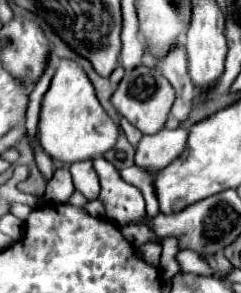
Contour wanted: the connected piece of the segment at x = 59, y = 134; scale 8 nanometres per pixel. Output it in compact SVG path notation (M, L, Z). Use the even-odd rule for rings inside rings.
M69 59L59 61L55 75L51 79L51 87L45 93L41 105L43 107L39 115L37 137L39 137L39 145L51 159L72 164L77 161L91 161L115 149L115 143L119 139L119 127L103 111L103 107L95 97L95 89L91 81L75 61Z

